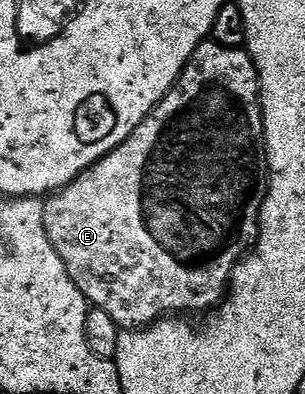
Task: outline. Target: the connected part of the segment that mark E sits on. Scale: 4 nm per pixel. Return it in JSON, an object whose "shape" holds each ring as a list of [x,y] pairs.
{"shape":[[[211,39],[203,41],[186,63],[176,86],[150,111],[150,115],[114,151],[78,175],[64,189],[58,189],[44,201],[44,226],[54,251],[66,263],[70,279],[82,291],[89,306],[106,311],[121,330],[146,329],[155,321],[173,315],[207,314],[224,300],[236,265],[248,256],[260,237],[260,216],[268,194],[268,147],[264,143],[264,112],[260,106],[260,80],[247,48],[226,47]]]}

